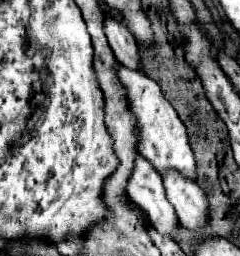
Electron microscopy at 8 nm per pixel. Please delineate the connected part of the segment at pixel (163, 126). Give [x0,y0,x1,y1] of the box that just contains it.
[117,65,197,181]

